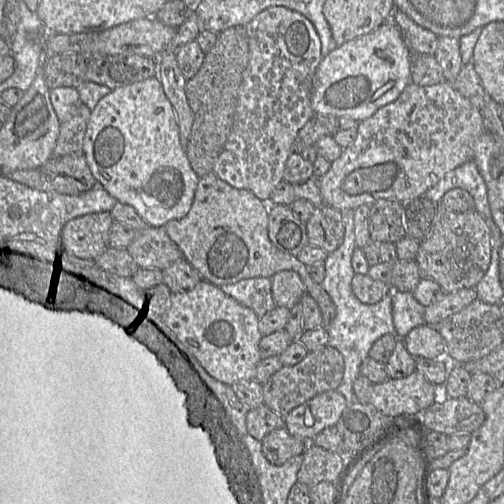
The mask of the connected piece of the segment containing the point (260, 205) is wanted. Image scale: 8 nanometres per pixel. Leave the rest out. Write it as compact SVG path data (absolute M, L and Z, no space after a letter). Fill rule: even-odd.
M211 172L200 177L188 214L169 221L164 228L181 249L183 258L200 273L202 280L216 286L248 278L271 278L284 270L296 272L304 283L306 293L318 303L323 315L323 326L327 327L336 316L334 302L322 285L311 278L308 267L297 256L281 251L271 242L268 219L268 203L250 191L232 187Z

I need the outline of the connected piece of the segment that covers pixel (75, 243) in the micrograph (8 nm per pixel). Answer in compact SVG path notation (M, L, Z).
M111 212L83 215L68 221L61 230L62 244L72 255L96 260L107 248L114 218Z

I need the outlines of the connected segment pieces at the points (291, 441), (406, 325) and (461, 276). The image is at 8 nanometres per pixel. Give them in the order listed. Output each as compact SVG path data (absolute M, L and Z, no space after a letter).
M285 427L270 431L261 442L265 457L273 465L282 465L293 456L302 454L308 443L292 436Z
M392 291L395 335L403 339L413 328L426 324L423 306L411 292Z
M438 203L436 224L431 236L419 243L416 263L421 279L431 279L446 292L474 288L488 270L491 260L491 231L477 211L457 213Z

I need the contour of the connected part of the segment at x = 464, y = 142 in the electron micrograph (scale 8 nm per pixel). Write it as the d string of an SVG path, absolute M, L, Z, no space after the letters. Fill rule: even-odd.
M410 82L395 101L358 122L354 142L331 162L324 176L317 178L324 205L340 211L354 211L361 205L371 205L379 199L405 203L425 196L446 173L473 160L476 142L484 132L478 110L451 83L421 86Z

